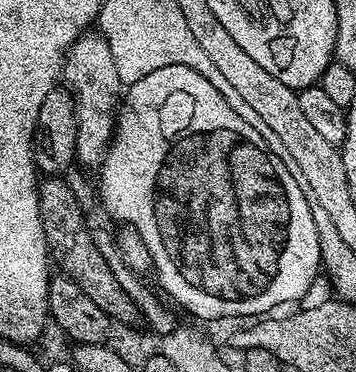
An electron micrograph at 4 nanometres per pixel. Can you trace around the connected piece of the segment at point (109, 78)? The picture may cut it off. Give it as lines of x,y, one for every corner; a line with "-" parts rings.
83,33
66,52
64,83
74,96
76,109
76,149
75,160
86,167
97,168
106,150
110,147
110,139
114,136
114,124
118,117
118,108
124,94
124,85
120,81
120,73
116,73
116,61
112,61
112,49
108,49
108,41
101,34

